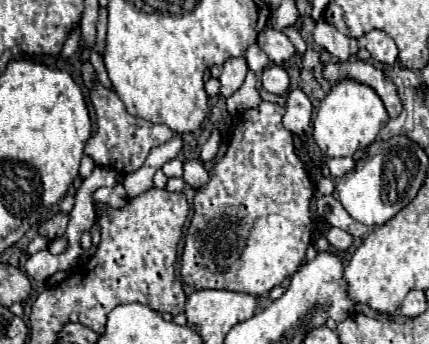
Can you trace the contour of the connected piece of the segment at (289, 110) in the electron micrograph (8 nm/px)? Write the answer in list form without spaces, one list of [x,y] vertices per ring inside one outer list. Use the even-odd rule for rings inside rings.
[[[294,88],[285,105],[284,127],[296,136],[306,134],[310,130],[310,120],[312,120],[312,102],[300,88]]]

